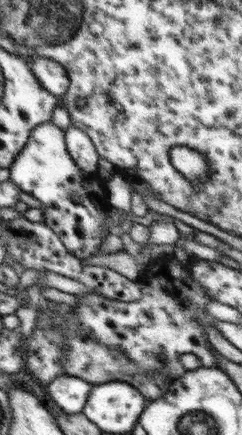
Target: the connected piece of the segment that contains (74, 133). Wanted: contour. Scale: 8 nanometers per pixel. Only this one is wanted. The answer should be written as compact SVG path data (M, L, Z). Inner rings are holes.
M71 125L65 133L65 146L67 154L73 160L73 164L77 164L77 168L81 172L95 174L99 166L99 154L90 141L89 135L83 130Z

